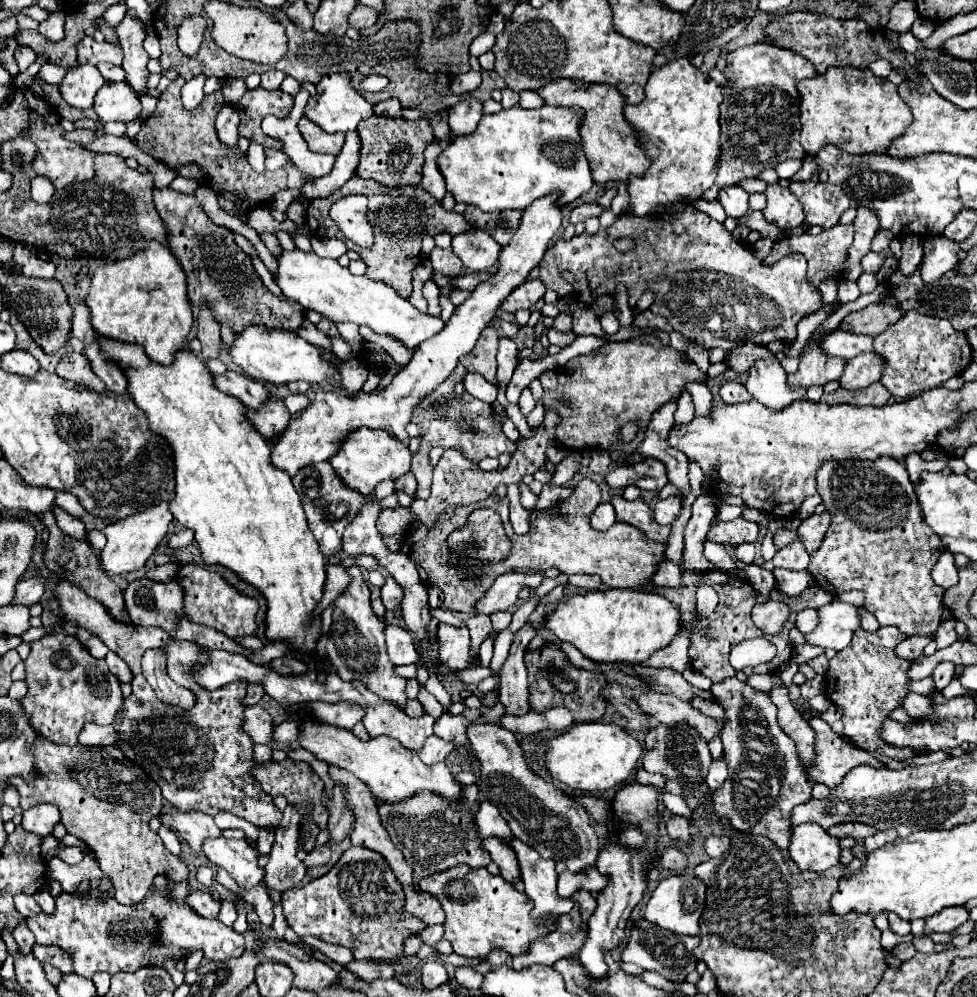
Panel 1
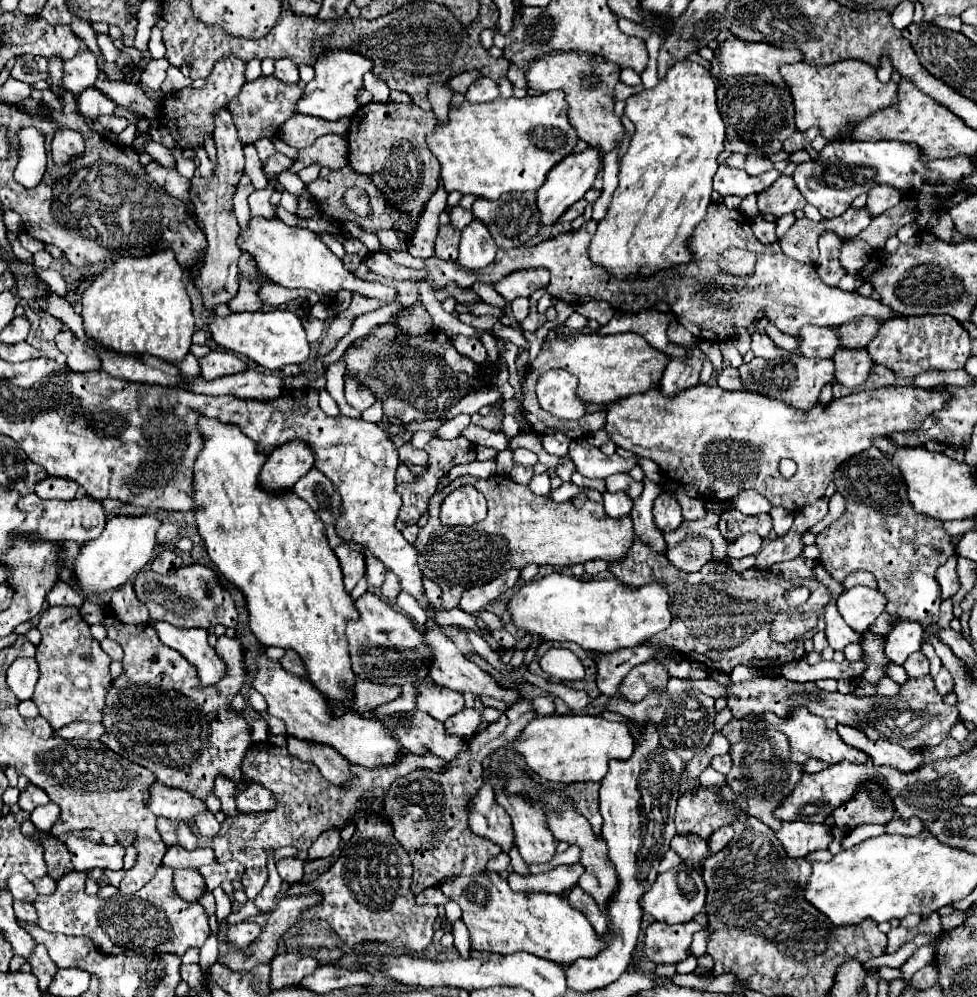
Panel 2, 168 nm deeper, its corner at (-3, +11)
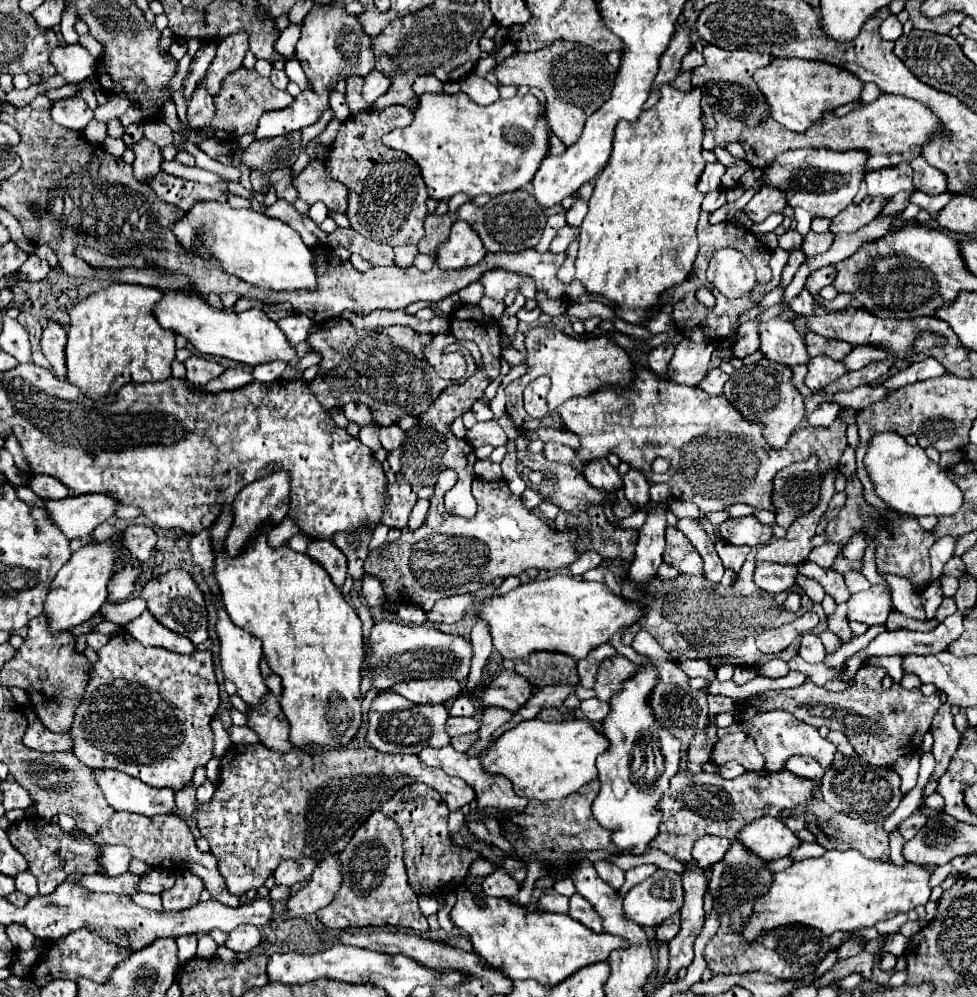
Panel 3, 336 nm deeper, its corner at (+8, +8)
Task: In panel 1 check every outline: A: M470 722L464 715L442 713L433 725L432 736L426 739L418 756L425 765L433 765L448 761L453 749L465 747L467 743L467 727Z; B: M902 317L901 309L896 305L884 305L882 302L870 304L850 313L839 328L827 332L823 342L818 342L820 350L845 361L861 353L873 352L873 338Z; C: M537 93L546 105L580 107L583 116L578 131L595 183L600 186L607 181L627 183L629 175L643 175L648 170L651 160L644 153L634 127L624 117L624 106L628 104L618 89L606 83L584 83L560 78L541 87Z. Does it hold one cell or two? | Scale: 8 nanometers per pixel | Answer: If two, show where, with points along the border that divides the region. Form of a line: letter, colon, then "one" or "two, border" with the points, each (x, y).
A: two, border (432, 734), (451, 740), (457, 747)
B: two, border (839, 328), (855, 334), (866, 334), (872, 338)
C: one

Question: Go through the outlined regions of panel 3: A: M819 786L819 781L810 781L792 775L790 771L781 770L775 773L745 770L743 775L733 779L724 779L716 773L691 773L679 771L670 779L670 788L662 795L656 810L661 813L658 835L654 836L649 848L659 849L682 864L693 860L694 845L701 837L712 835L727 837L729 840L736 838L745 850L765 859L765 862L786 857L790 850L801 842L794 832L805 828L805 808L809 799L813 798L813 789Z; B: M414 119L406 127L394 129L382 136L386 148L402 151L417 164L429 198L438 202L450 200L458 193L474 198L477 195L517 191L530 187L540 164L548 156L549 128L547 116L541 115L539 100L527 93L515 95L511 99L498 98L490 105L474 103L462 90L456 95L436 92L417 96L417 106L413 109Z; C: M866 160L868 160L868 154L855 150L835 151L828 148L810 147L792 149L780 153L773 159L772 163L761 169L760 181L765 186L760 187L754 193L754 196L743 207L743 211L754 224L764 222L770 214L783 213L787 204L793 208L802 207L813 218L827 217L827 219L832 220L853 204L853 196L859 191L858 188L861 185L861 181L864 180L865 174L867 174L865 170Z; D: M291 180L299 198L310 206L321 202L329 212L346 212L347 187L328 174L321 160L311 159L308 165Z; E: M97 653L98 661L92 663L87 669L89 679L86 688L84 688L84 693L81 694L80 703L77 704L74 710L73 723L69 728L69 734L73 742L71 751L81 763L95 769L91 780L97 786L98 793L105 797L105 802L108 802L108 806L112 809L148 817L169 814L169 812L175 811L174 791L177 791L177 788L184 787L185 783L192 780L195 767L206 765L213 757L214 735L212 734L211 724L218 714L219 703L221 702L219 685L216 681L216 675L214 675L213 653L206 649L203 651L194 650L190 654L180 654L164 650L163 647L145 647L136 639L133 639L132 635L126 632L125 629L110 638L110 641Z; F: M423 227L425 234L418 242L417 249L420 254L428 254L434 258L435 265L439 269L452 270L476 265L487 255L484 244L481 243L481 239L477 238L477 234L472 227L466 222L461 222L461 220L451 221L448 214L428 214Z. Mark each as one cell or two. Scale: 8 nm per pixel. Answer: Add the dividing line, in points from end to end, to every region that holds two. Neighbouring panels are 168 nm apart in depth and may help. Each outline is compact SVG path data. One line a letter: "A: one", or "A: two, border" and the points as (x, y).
A: two, border (793, 832), (779, 818), (763, 814), (746, 823), (735, 834), (736, 837)
B: one
C: two, border (765, 186), (770, 185), (781, 190), (785, 195), (787, 203)
D: one
E: two, border (95, 770), (106, 768), (120, 770), (139, 778), (150, 786), (169, 787), (174, 790)
F: two, border (453, 222), (448, 231), (447, 239), (435, 250), (432, 257)

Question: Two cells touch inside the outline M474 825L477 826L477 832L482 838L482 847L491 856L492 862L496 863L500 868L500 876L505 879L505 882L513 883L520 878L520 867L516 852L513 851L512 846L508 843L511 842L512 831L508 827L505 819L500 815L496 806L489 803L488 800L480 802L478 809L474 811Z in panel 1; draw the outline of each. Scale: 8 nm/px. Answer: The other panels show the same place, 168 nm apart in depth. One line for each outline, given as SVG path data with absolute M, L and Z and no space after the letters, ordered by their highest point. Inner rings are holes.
M488 800L478 804L478 809L474 811L473 820L481 838L495 837L501 838L505 843L511 842L512 831L496 806L489 803Z
M482 838L482 847L491 856L492 862L500 868L505 882L513 883L520 878L520 867L516 852L501 838Z

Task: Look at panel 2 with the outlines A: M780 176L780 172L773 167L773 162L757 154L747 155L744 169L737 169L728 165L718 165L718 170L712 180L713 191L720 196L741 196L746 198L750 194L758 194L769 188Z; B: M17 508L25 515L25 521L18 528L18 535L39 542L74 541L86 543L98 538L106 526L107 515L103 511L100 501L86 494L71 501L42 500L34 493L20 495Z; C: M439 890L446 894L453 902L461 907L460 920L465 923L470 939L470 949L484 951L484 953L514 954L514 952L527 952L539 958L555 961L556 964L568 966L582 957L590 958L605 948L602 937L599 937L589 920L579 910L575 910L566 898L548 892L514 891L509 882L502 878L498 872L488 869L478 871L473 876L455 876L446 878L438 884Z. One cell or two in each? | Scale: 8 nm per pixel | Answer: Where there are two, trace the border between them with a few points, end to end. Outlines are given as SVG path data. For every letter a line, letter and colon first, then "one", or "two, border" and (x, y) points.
A: two, border (743, 169), (750, 174), (759, 174), (771, 168), (773, 169)
B: one
C: one

